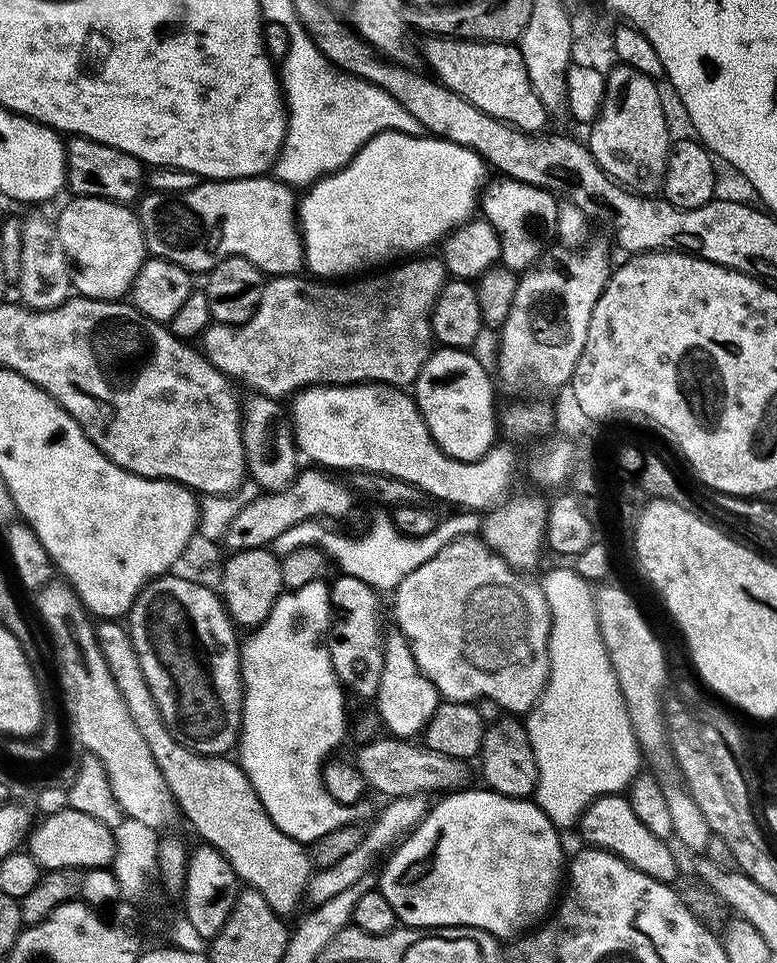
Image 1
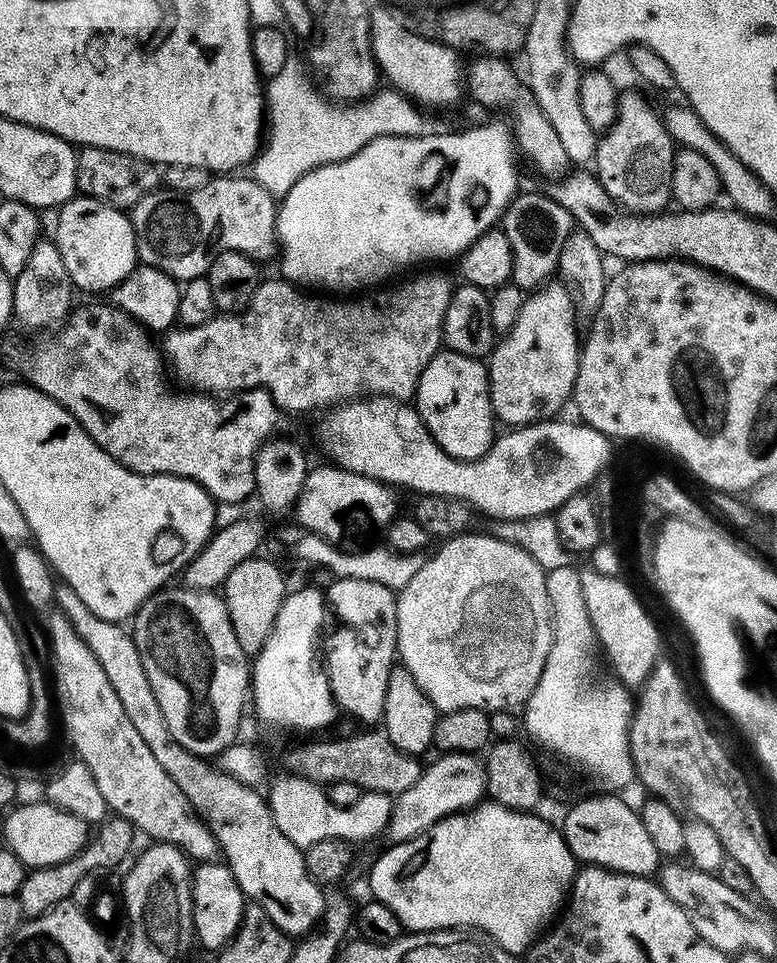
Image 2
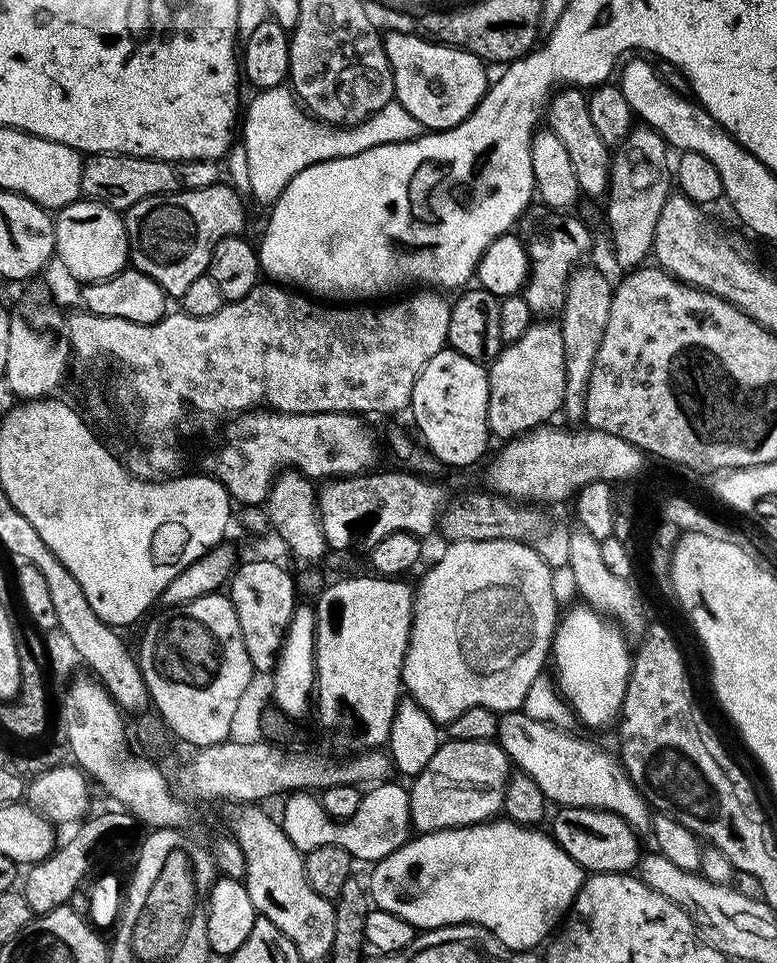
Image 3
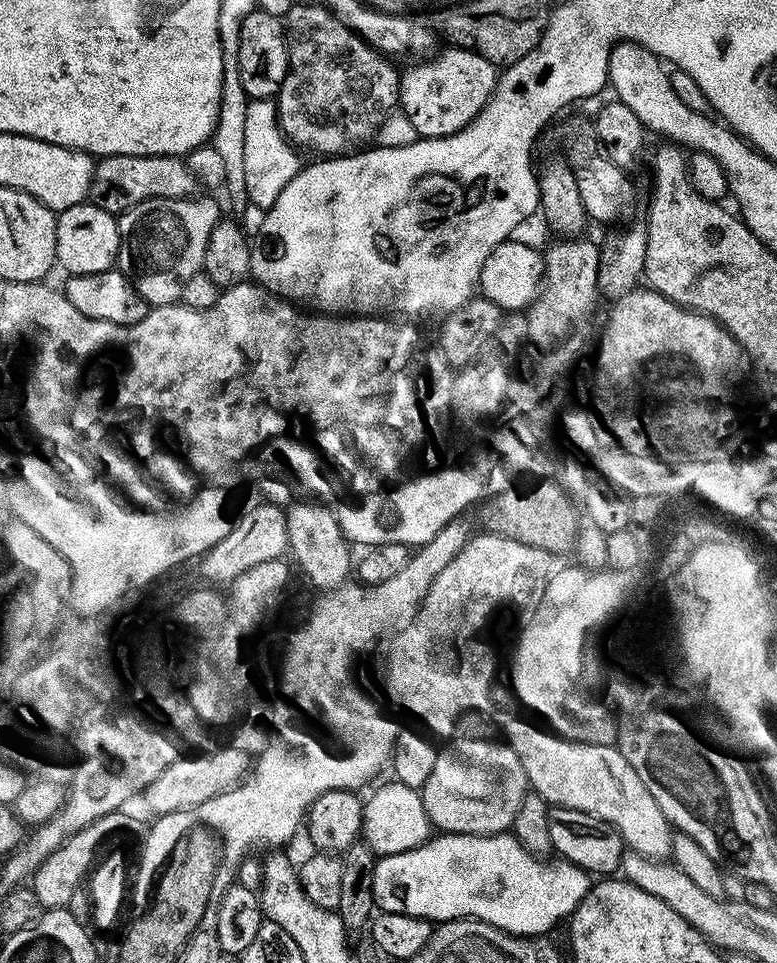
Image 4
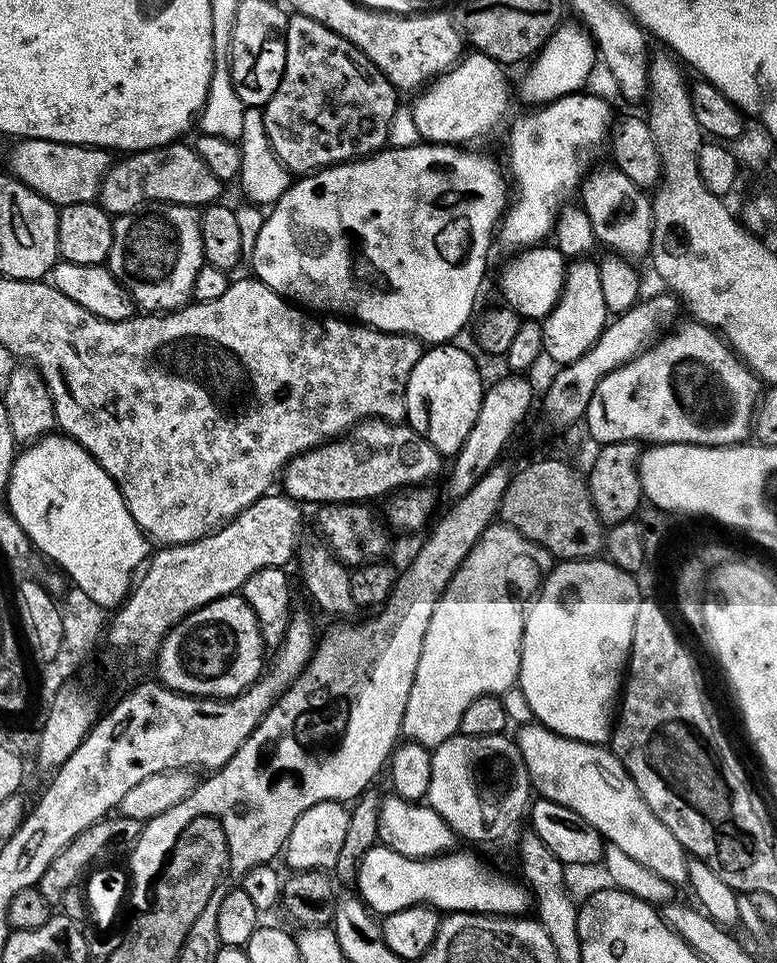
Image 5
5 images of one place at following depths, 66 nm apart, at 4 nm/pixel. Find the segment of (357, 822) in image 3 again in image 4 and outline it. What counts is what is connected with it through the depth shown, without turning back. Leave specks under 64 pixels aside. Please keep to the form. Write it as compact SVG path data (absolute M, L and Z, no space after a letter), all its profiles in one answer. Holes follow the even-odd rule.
M389 779L372 797L364 800L364 821L360 827L363 843L377 857L402 854L422 846L433 835L432 823L424 809L424 797L417 789Z

